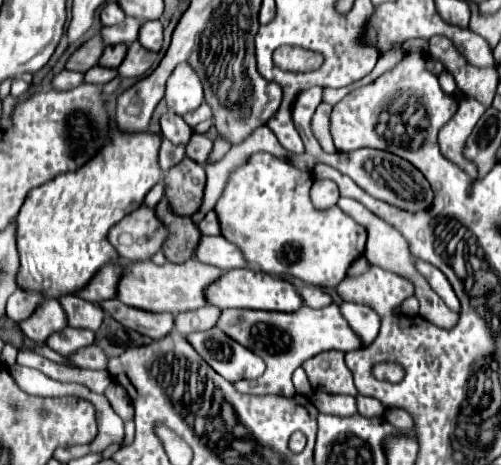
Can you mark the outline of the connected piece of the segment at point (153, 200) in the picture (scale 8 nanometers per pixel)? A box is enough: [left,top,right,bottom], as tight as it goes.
[146,183,166,207]

